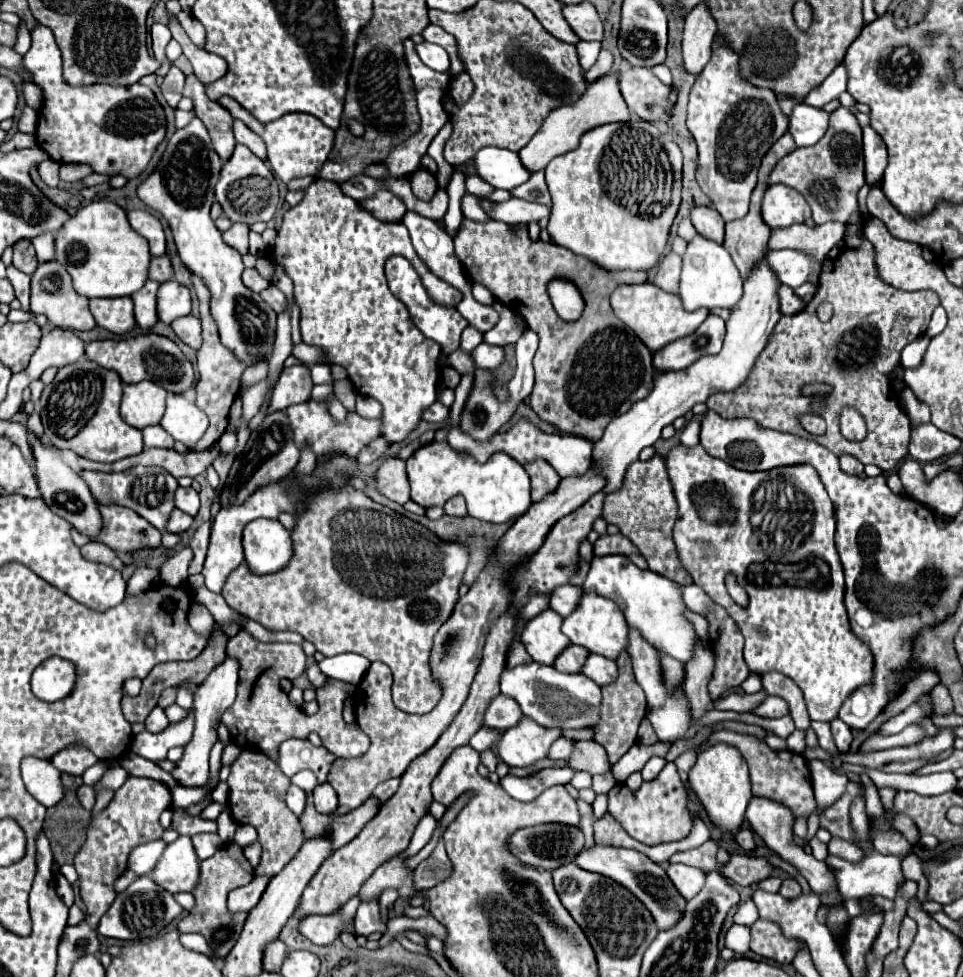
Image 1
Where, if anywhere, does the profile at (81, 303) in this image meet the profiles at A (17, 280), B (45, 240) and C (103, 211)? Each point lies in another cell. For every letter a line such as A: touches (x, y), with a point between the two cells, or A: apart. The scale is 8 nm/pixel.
A: touches (30, 293)
B: touches (46, 262)
C: touches (71, 280)

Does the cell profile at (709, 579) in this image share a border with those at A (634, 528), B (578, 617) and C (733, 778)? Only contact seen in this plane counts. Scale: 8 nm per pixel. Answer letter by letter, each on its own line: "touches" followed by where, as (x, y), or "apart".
A: touches (674, 523)
B: apart
C: apart

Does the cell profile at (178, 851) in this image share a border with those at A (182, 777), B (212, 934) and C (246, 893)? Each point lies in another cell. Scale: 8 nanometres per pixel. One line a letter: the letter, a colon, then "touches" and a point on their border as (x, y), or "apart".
A: apart
B: touches (198, 877)
C: apart

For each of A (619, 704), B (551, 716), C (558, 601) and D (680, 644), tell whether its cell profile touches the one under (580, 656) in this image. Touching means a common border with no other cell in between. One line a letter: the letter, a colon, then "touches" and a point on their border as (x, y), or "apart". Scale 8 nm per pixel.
A: apart
B: touches (564, 672)
C: apart
D: apart

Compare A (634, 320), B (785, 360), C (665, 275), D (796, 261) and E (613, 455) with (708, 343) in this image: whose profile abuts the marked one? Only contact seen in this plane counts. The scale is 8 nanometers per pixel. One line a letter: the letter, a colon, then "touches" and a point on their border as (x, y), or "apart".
A: touches (682, 336)
B: apart
C: apart
D: apart
E: touches (700, 356)

